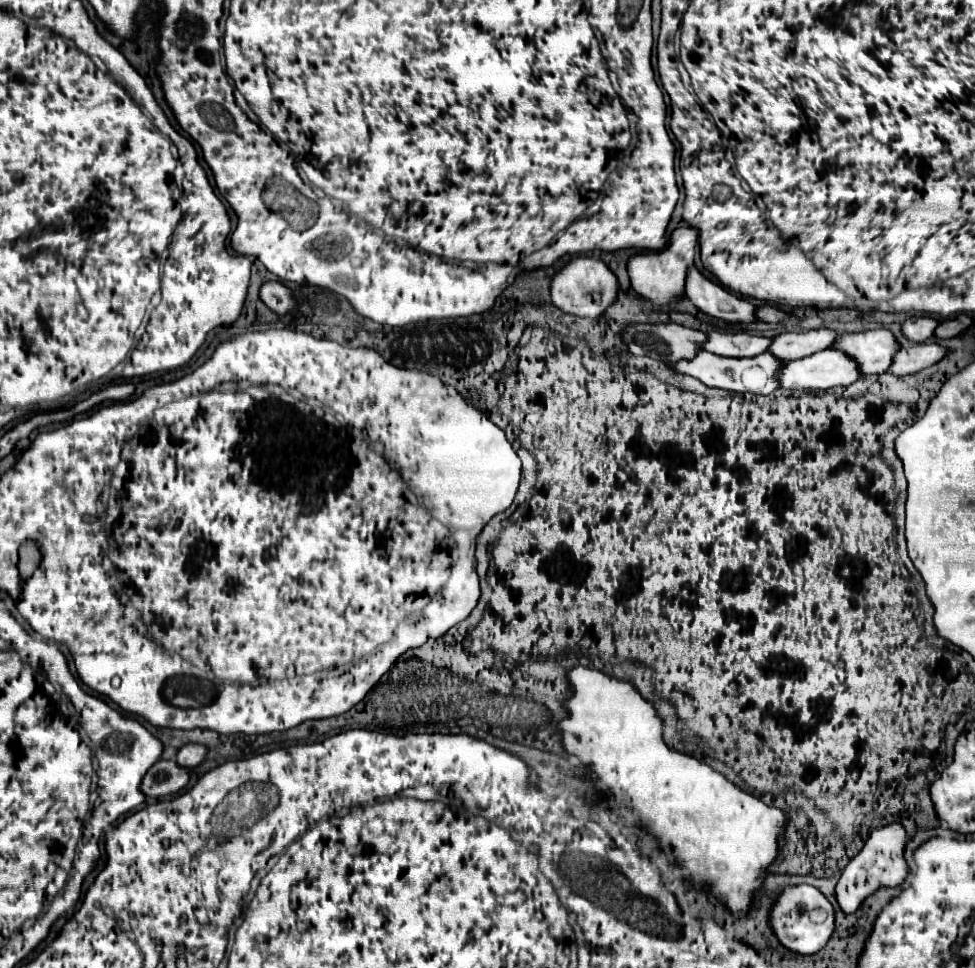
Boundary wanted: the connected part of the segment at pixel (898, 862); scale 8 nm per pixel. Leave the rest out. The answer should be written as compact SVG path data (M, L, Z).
M891 823L881 829L875 829L865 847L849 861L845 867L839 883L837 883L837 901L845 913L853 913L873 891L881 887L899 887L907 875L909 875L909 865L903 857L905 845L909 841L909 835L905 833L905 827L901 823Z

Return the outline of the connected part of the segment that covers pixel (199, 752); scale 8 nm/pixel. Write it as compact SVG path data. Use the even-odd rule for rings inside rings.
M189 743L189 745L183 745L179 751L177 751L177 765L181 767L187 767L187 769L195 769L203 759L207 757L207 751L203 745L197 745L197 743Z

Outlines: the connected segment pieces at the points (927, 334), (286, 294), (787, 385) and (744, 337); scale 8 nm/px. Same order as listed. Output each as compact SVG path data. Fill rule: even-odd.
M909 317L903 325L901 331L903 335L913 341L913 343L925 343L933 339L933 331L937 327L937 321L931 317Z
M277 281L263 283L261 289L259 289L259 297L271 311L275 311L279 315L289 313L293 309L293 305L295 305L291 291L285 285L277 283Z
M819 351L813 353L809 357L801 357L797 361L787 361L779 371L777 371L777 379L779 379L779 387L783 389L831 389L831 387L847 387L851 383L855 383L859 379L859 371L857 371L857 363L853 359L849 359L845 353L839 351Z
M713 329L713 331L705 331L705 337L707 341L701 347L709 353L725 355L725 357L755 357L771 345L771 339L757 337L747 331L721 333Z

